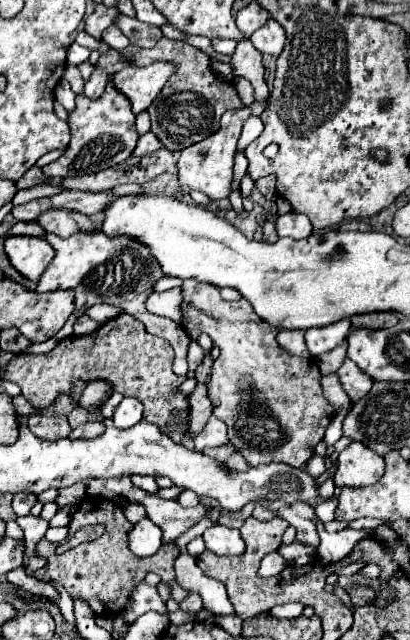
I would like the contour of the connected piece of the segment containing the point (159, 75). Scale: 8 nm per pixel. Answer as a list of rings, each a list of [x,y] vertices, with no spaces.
[[[157,62],[147,68],[137,68],[127,64],[123,70],[113,74],[111,84],[131,102],[133,114],[139,114],[149,108],[155,100],[157,92],[165,86],[169,76],[173,74],[173,64]]]

